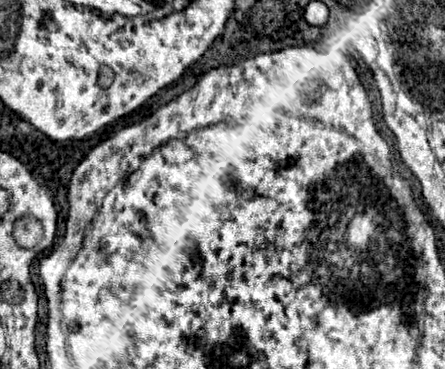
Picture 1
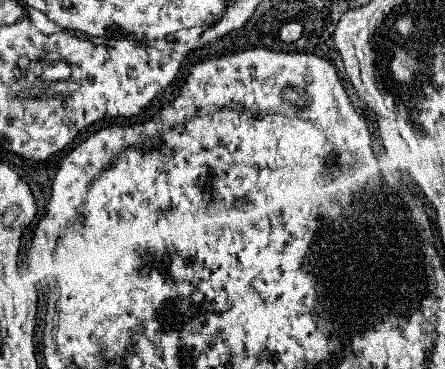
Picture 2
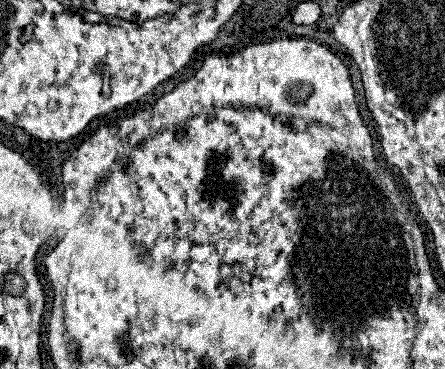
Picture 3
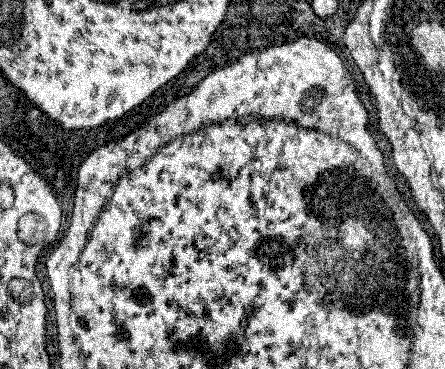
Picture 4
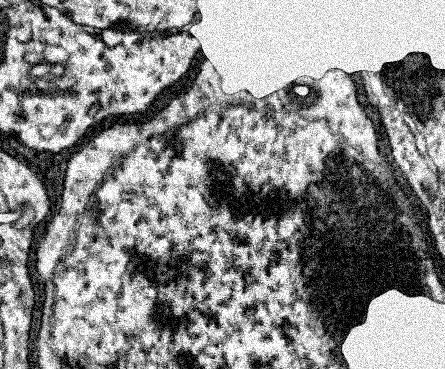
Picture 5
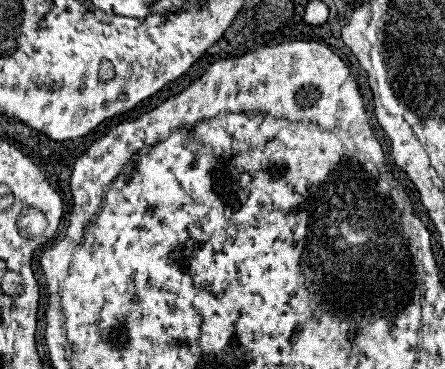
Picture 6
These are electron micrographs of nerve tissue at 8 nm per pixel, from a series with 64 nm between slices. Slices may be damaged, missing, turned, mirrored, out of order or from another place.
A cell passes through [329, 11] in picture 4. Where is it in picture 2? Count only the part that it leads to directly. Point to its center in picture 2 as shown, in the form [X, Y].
[292, 32]

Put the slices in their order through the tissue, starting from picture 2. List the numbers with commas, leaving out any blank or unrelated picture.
2, 5, 3, 6, 1, 4

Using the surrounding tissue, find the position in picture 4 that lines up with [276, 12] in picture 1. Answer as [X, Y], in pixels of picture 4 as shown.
[281, 7]

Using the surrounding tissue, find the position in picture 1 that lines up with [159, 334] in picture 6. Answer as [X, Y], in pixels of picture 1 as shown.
[163, 328]

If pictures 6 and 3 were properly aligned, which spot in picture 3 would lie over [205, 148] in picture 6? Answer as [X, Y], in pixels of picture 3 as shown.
[199, 145]

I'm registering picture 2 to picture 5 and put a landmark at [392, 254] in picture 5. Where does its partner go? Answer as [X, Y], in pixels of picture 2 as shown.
[399, 251]

